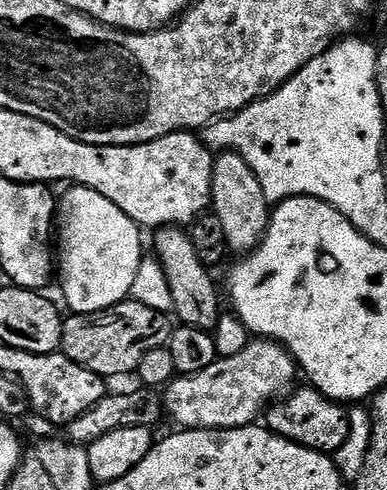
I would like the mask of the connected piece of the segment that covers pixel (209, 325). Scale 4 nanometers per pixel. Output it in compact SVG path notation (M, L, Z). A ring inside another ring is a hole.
M164 225L154 230L155 249L159 252L159 261L163 264L163 277L167 280L167 289L171 292L171 305L175 308L174 316L189 327L213 331L219 318L225 312L225 305L219 302L219 289L211 278L212 270L197 255L193 239L186 228L178 225Z

